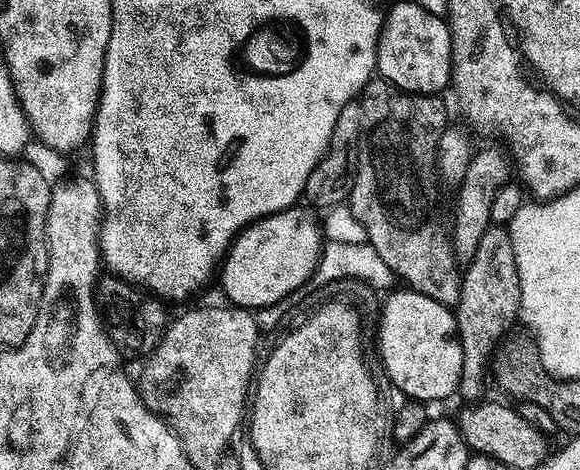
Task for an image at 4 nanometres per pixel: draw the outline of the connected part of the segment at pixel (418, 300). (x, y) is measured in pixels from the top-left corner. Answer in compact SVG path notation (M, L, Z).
M408 288L394 289L392 292L384 295L385 303L381 306L381 323L377 326L377 354L381 357L381 366L385 369L385 374L389 377L389 382L401 394L406 394L406 399L420 402L422 404L430 404L429 402L441 402L444 398L449 398L452 394L458 393L461 385L461 373L463 372L463 348L461 341L457 335L457 315L452 309L443 304L439 304L439 300L431 300L431 296L423 296L419 292Z

